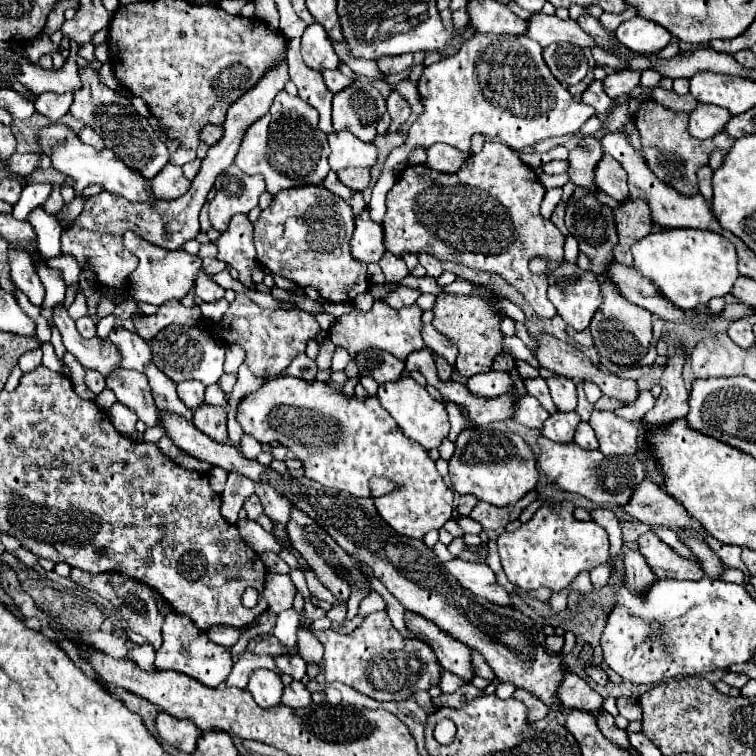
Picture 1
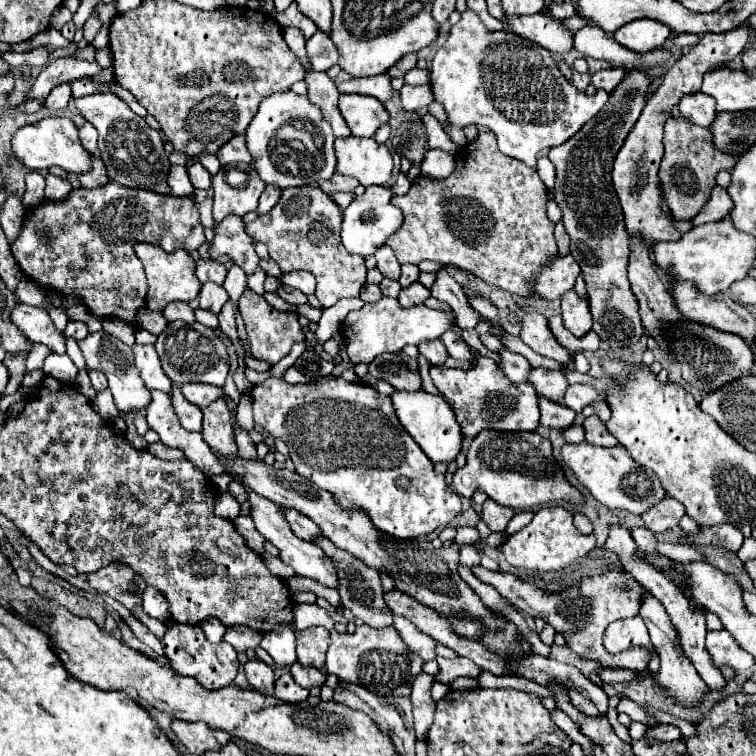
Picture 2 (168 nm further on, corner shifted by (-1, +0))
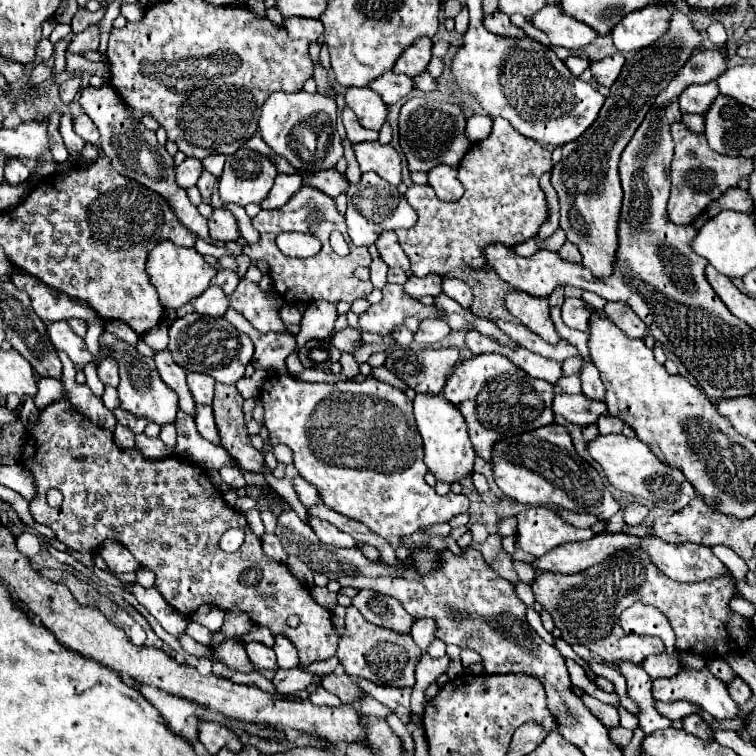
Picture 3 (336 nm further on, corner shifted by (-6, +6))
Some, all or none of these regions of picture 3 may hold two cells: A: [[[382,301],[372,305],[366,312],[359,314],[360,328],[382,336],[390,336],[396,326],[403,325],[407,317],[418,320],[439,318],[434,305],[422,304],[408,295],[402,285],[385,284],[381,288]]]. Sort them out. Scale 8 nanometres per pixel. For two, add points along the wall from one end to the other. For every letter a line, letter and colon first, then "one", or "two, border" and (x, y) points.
A: one

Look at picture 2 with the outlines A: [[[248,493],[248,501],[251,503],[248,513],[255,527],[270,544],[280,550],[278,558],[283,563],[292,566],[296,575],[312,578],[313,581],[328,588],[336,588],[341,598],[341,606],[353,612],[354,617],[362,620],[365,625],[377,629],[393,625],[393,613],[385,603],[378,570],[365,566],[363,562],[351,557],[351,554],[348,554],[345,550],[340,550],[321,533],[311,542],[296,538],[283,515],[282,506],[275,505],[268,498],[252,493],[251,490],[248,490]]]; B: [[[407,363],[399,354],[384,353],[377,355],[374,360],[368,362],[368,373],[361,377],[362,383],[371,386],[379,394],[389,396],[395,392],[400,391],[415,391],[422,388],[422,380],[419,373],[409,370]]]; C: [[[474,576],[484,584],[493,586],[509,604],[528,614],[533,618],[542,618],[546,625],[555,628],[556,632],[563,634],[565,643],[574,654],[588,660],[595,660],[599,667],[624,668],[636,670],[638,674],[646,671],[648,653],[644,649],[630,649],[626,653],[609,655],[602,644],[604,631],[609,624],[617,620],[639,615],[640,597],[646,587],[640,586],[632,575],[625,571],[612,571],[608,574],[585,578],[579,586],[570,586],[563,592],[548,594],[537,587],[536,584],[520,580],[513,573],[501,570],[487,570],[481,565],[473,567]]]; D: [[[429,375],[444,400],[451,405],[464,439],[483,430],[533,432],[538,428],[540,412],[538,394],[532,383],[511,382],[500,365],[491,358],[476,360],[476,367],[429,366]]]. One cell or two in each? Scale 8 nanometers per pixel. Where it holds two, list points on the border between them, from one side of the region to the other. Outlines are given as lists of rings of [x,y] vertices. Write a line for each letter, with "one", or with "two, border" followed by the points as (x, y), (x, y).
A: two, border (311, 542), (332, 563), (336, 572), (336, 587)
B: two, border (368, 373), (374, 378), (385, 379), (396, 389)
C: one
D: one

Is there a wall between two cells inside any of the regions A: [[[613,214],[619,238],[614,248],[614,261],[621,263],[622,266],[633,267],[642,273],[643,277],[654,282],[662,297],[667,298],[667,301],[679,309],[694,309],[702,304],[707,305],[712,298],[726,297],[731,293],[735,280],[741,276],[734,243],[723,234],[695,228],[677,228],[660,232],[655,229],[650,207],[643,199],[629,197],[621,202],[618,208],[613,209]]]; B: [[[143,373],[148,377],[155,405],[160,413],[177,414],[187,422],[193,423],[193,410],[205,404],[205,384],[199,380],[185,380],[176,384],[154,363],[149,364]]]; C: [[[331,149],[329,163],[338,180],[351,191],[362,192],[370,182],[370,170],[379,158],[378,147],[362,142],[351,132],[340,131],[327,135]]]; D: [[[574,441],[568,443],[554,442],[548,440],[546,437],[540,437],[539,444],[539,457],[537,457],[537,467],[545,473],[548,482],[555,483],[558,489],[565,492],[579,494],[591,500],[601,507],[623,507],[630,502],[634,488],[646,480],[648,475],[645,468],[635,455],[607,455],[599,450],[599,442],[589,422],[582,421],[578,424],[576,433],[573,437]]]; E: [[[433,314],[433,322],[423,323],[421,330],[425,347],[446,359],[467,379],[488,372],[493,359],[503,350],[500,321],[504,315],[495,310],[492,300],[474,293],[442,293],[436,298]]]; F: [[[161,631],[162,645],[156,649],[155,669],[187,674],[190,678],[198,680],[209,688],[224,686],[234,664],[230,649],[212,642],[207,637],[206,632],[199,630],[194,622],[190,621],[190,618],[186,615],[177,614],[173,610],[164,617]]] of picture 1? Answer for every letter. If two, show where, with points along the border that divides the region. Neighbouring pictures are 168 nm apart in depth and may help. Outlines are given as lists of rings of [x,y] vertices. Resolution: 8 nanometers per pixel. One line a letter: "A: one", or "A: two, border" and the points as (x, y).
A: two, border (654, 228), (630, 247), (633, 266)
B: two, border (177, 384), (177, 395), (192, 410)
C: two, border (369, 170), (366, 167), (350, 166), (340, 169), (337, 173)
D: two, border (572, 441), (586, 449), (598, 449)
E: two, border (431, 324), (456, 346), (457, 356), (454, 365)
F: one

